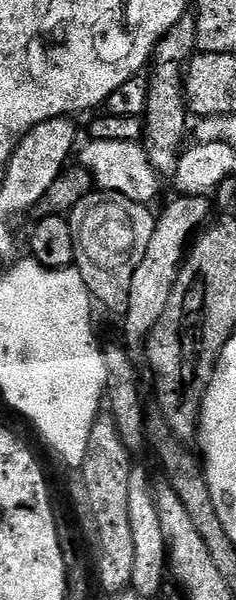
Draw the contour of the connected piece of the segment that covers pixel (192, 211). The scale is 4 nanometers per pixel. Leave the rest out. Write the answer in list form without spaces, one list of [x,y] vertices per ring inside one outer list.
[[[204,195],[173,197],[173,200],[162,209],[161,215],[159,211],[156,216],[157,224],[155,233],[151,233],[151,245],[147,245],[147,254],[144,255],[143,261],[139,261],[135,277],[131,277],[131,301],[123,316],[125,322],[123,343],[130,355],[137,357],[144,352],[146,339],[155,329],[155,325],[159,325],[163,309],[167,309],[167,301],[171,301],[171,293],[177,284],[187,248],[194,236],[206,226],[205,218],[209,215],[209,202],[210,200]]]

